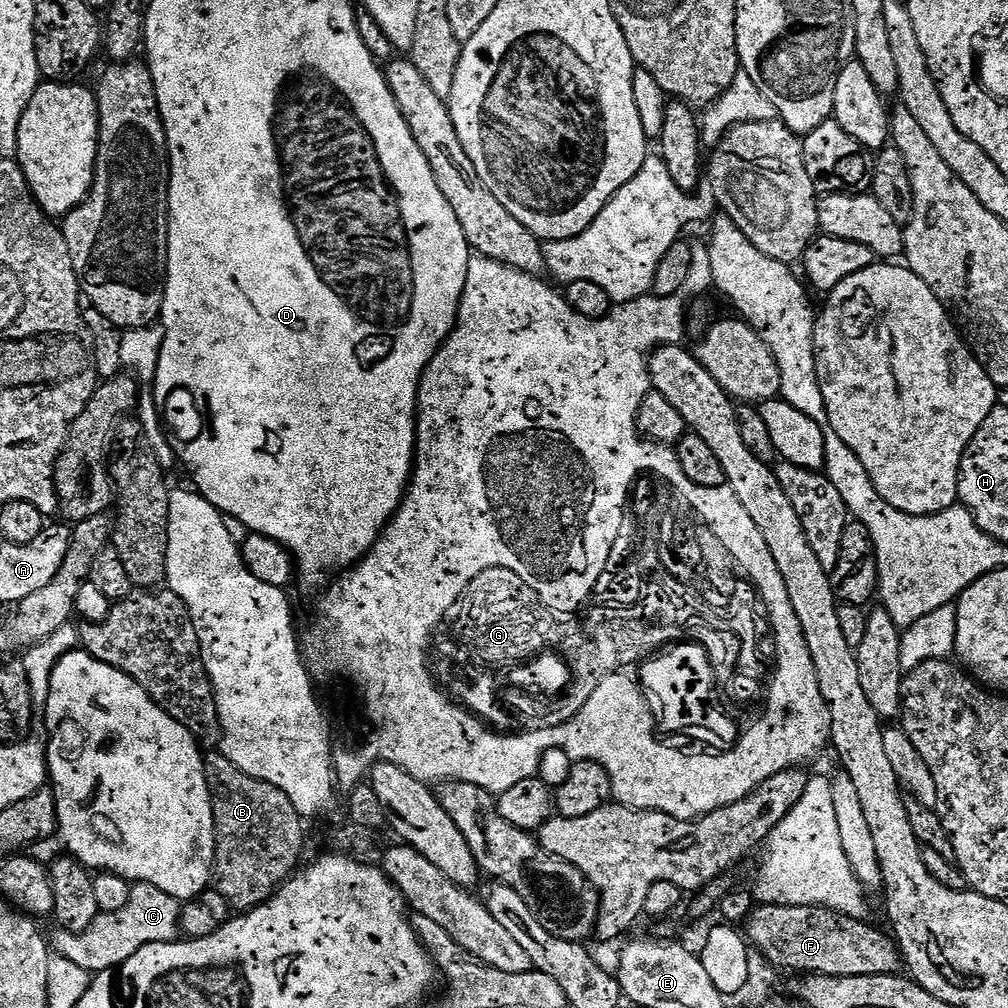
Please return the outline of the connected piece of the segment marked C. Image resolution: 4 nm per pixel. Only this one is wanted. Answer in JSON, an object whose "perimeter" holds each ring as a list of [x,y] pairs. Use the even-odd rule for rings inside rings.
{"perimeter":[[[133,883],[130,890],[130,902],[122,906],[122,910],[102,912],[90,922],[90,930],[82,934],[57,931],[54,952],[57,956],[65,956],[74,966],[82,966],[82,970],[90,973],[105,972],[117,968],[126,958],[134,958],[138,950],[147,944],[170,944],[181,935],[180,910],[182,904],[166,894],[166,890],[158,890],[158,886]]]}

